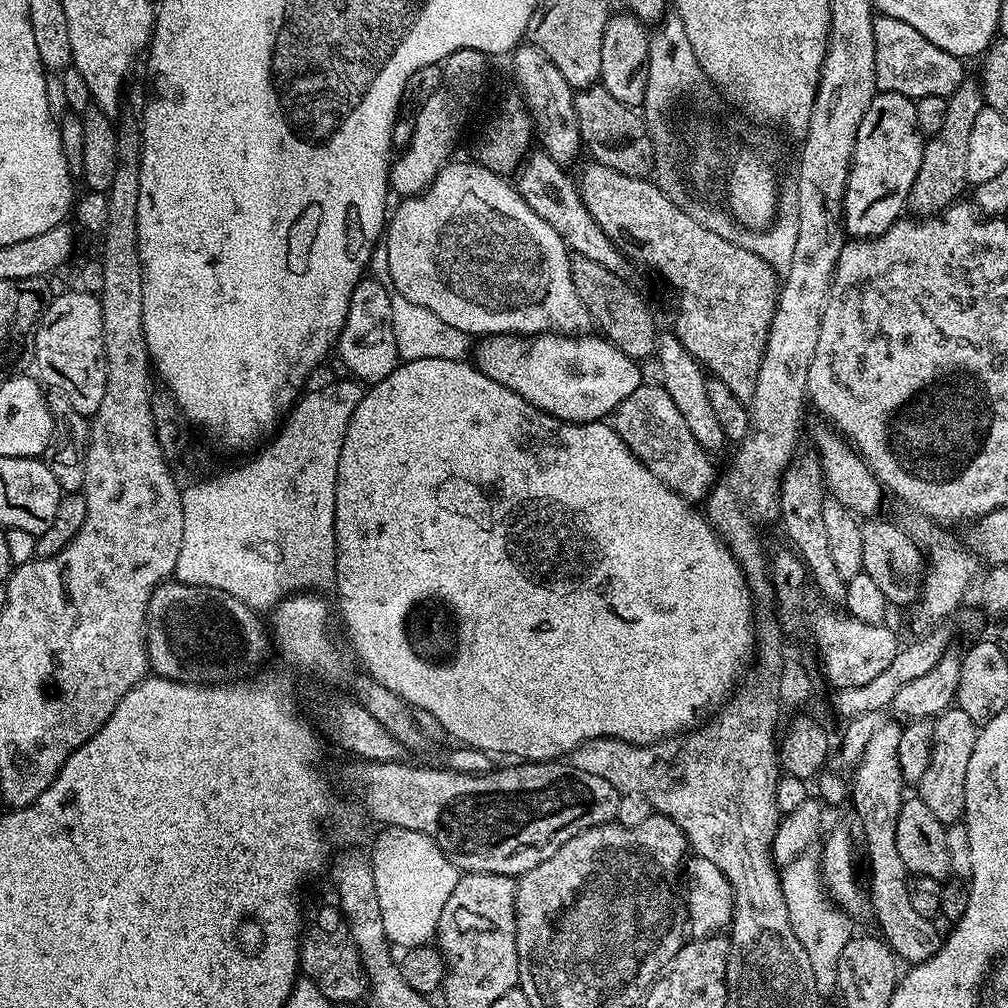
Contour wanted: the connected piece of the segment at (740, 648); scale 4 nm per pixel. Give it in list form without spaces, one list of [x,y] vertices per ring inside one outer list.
[[[418,358],[418,359],[417,359],[417,360],[405,360],[405,361],[403,361],[403,362],[401,362],[401,363],[399,363],[399,364],[397,364],[397,365],[396,365],[396,368],[395,368],[395,369],[394,369],[394,371],[393,371],[393,372],[391,372],[391,373],[390,373],[390,374],[386,374],[386,378],[382,378],[382,382],[378,382],[378,383],[377,383],[377,384],[374,384],[374,385],[371,385],[371,387],[369,387],[369,388],[368,388],[368,389],[367,389],[367,391],[365,391],[365,394],[364,394],[364,397],[363,397],[363,398],[362,398],[362,399],[361,399],[361,400],[360,400],[360,401],[359,401],[359,402],[358,402],[358,406],[357,406],[357,407],[356,407],[356,409],[355,409],[355,410],[354,410],[354,414],[353,414],[353,415],[352,415],[352,417],[351,417],[351,418],[350,418],[350,422],[349,422],[349,423],[348,423],[348,429],[347,429],[347,430],[346,430],[346,434],[345,434],[345,435],[344,435],[344,441],[343,441],[343,442],[342,442],[342,454],[341,454],[341,455],[340,455],[340,457],[339,457],[339,458],[338,458],[338,478],[337,478],[337,479],[336,479],[336,582],[335,582],[335,585],[334,585],[334,592],[337,592],[337,594],[338,594],[338,595],[340,595],[340,612],[339,612],[339,608],[338,608],[338,616],[339,616],[339,619],[340,619],[340,616],[341,616],[341,618],[342,618],[342,619],[344,619],[344,624],[345,624],[345,626],[346,626],[346,627],[348,627],[348,636],[349,636],[349,638],[350,638],[350,639],[352,639],[352,648],[353,648],[353,650],[354,650],[354,651],[356,651],[356,656],[357,656],[357,658],[358,658],[358,659],[360,659],[360,660],[361,660],[361,662],[362,662],[362,663],[364,663],[364,668],[365,668],[365,670],[366,670],[366,671],[368,671],[368,672],[365,672],[365,673],[367,673],[367,675],[368,675],[368,676],[369,676],[369,677],[371,677],[371,679],[373,679],[373,680],[377,680],[377,682],[378,682],[378,683],[380,683],[380,684],[381,684],[381,685],[382,685],[382,686],[386,686],[386,690],[390,690],[390,691],[391,691],[391,692],[393,692],[393,693],[394,693],[394,695],[396,695],[396,696],[397,696],[397,697],[398,697],[398,698],[399,698],[399,699],[400,699],[400,700],[402,700],[402,701],[404,701],[404,703],[405,703],[405,704],[407,704],[407,705],[409,705],[409,706],[411,706],[411,707],[412,707],[412,708],[413,708],[413,709],[416,709],[416,708],[421,708],[421,710],[422,710],[422,711],[424,711],[424,712],[429,712],[429,714],[430,714],[430,715],[432,715],[432,716],[433,716],[433,718],[434,718],[434,719],[436,719],[436,720],[437,720],[437,722],[438,722],[438,723],[440,723],[440,724],[441,724],[441,726],[442,726],[442,727],[444,727],[444,728],[445,728],[445,730],[446,730],[446,731],[448,731],[448,732],[449,732],[449,734],[450,734],[450,735],[452,735],[452,736],[453,736],[453,738],[454,738],[454,739],[456,739],[456,740],[453,740],[453,741],[456,741],[456,742],[459,742],[459,743],[460,743],[460,744],[461,744],[461,745],[464,745],[464,746],[467,746],[467,747],[470,747],[470,748],[477,748],[477,749],[478,749],[478,750],[482,750],[482,751],[483,751],[483,752],[486,752],[486,753],[489,753],[489,754],[497,754],[497,753],[496,753],[496,752],[501,752],[501,754],[502,754],[502,755],[504,755],[504,756],[516,756],[516,757],[512,757],[512,758],[515,758],[515,759],[516,759],[516,760],[517,760],[517,761],[520,761],[520,762],[556,762],[556,761],[559,761],[559,760],[560,760],[560,759],[561,759],[561,758],[564,758],[564,757],[567,757],[567,756],[568,756],[568,755],[569,755],[569,754],[571,754],[571,753],[572,753],[572,751],[573,751],[573,750],[574,750],[574,749],[575,749],[575,748],[577,748],[577,747],[578,747],[578,746],[582,746],[582,745],[583,745],[583,744],[585,744],[585,743],[586,743],[586,742],[590,742],[590,741],[591,741],[591,740],[597,740],[597,739],[598,739],[598,738],[602,738],[602,737],[603,737],[603,736],[610,736],[610,737],[613,737],[613,738],[615,738],[615,739],[617,739],[617,740],[624,740],[624,741],[625,741],[625,742],[627,742],[627,744],[639,744],[639,745],[641,745],[641,746],[643,746],[643,745],[646,745],[646,744],[656,744],[656,743],[657,743],[657,742],[658,742],[658,741],[659,741],[659,740],[666,740],[666,739],[668,739],[668,737],[670,737],[670,736],[679,736],[679,735],[681,735],[681,734],[683,734],[683,733],[686,733],[686,732],[690,732],[690,731],[692,731],[692,729],[693,729],[693,728],[695,728],[695,727],[697,727],[697,725],[699,725],[699,724],[700,724],[700,723],[701,723],[701,721],[703,721],[703,720],[704,720],[704,719],[705,719],[705,717],[707,717],[707,716],[708,716],[708,715],[709,715],[709,712],[708,712],[708,707],[712,707],[712,708],[713,708],[713,709],[712,709],[712,710],[716,710],[716,709],[719,709],[719,708],[720,708],[720,707],[721,707],[721,705],[723,705],[723,704],[724,704],[724,703],[725,703],[725,701],[727,701],[727,700],[728,700],[728,699],[729,699],[729,697],[731,697],[731,696],[732,696],[732,695],[733,695],[733,692],[734,692],[734,689],[735,689],[735,688],[736,688],[736,687],[737,687],[737,684],[736,684],[736,679],[738,679],[738,678],[739,678],[739,676],[740,676],[740,671],[742,671],[742,670],[743,670],[743,668],[744,668],[744,663],[746,663],[746,662],[747,662],[747,660],[748,660],[748,659],[750,659],[750,658],[751,658],[751,656],[752,656],[752,659],[753,659],[753,656],[754,656],[754,636],[753,636],[753,640],[752,640],[752,604],[753,604],[753,605],[754,605],[754,597],[753,597],[753,594],[752,594],[752,590],[751,590],[751,588],[749,588],[749,587],[748,587],[748,579],[747,579],[747,578],[745,578],[745,576],[744,576],[744,570],[743,570],[743,568],[741,568],[741,566],[740,566],[740,562],[739,562],[739,560],[736,560],[736,559],[735,559],[735,558],[733,558],[733,556],[732,556],[732,552],[731,552],[731,550],[729,550],[729,548],[728,548],[728,546],[727,546],[727,544],[725,544],[725,543],[724,543],[724,541],[723,541],[723,540],[721,540],[721,539],[720,539],[720,537],[719,537],[719,535],[718,535],[718,533],[717,533],[717,531],[716,531],[716,529],[715,529],[715,528],[713,528],[713,526],[712,526],[712,524],[711,524],[711,523],[710,523],[710,522],[709,522],[709,520],[708,520],[708,517],[707,517],[707,515],[705,515],[705,513],[704,513],[704,512],[703,512],[703,511],[701,511],[701,509],[700,509],[700,512],[699,512],[699,510],[698,510],[698,509],[696,509],[696,508],[699,508],[699,507],[697,507],[697,505],[696,505],[696,504],[695,504],[695,503],[693,503],[693,501],[690,501],[690,500],[688,500],[688,499],[686,499],[686,497],[684,497],[684,496],[680,496],[680,495],[678,495],[678,493],[676,493],[676,492],[672,492],[672,491],[670,491],[670,490],[669,490],[669,489],[668,489],[668,487],[666,487],[666,486],[665,486],[665,484],[663,484],[663,482],[661,482],[661,480],[660,480],[660,479],[658,479],[658,477],[656,477],[656,475],[655,475],[655,474],[654,474],[654,473],[652,473],[652,472],[651,472],[651,470],[650,470],[650,469],[648,469],[648,467],[647,467],[647,466],[645,466],[645,464],[644,464],[644,463],[643,463],[643,462],[641,462],[641,461],[640,461],[640,459],[638,459],[638,458],[637,458],[637,457],[636,457],[636,456],[635,456],[635,454],[634,454],[634,453],[632,453],[632,451],[631,451],[631,450],[629,450],[629,449],[628,449],[628,447],[627,447],[627,446],[626,446],[626,442],[622,442],[622,438],[621,438],[621,437],[620,437],[620,436],[619,436],[619,434],[617,434],[617,433],[616,433],[616,429],[615,429],[615,427],[613,427],[613,425],[612,425],[612,424],[611,424],[611,423],[608,423],[608,422],[597,422],[597,423],[594,423],[594,424],[571,424],[571,423],[570,423],[570,422],[566,422],[566,421],[565,421],[565,420],[559,420],[559,419],[558,419],[558,418],[554,418],[554,417],[553,417],[553,416],[551,416],[551,415],[550,415],[550,414],[546,414],[546,413],[545,413],[545,412],[543,412],[543,411],[542,411],[542,410],[538,410],[538,409],[537,409],[537,408],[535,408],[535,407],[534,407],[534,406],[530,406],[530,402],[526,402],[526,401],[525,401],[525,400],[523,400],[523,398],[521,398],[521,396],[519,396],[519,395],[518,395],[518,394],[514,394],[514,390],[506,390],[506,386],[502,386],[502,385],[501,385],[501,384],[499,384],[499,383],[498,383],[498,382],[494,382],[494,378],[486,378],[486,374],[482,374],[482,373],[481,373],[481,372],[480,372],[480,370],[479,370],[479,368],[477,368],[477,367],[475,367],[475,366],[473,366],[473,365],[472,365],[472,364],[471,364],[471,363],[468,363],[468,362],[465,362],[465,361],[464,361],[464,360],[447,360],[447,359],[446,359],[446,358]]]

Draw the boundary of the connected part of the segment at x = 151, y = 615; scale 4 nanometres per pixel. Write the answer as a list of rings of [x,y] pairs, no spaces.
[[[169,578],[158,585],[148,603],[148,630],[146,633],[148,638],[148,667],[157,676],[164,676],[167,680],[181,680],[183,684],[224,684],[225,682],[235,682],[241,678],[251,677],[259,669],[256,667],[263,662],[264,655],[268,652],[268,644],[270,648],[269,629],[266,624],[266,629],[264,629],[263,622],[256,616],[259,615],[253,609],[247,608],[238,598],[226,596],[223,592],[213,588],[190,586],[175,578]]]

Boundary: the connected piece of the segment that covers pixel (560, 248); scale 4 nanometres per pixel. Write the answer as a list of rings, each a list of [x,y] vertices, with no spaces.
[[[449,162],[444,165],[443,170],[432,179],[432,185],[421,192],[419,196],[410,196],[399,201],[400,205],[393,207],[390,219],[386,224],[386,235],[382,242],[386,246],[386,258],[388,269],[392,279],[391,287],[395,295],[414,302],[417,306],[426,306],[430,314],[438,314],[446,326],[454,326],[454,330],[462,330],[467,336],[483,338],[485,336],[506,336],[509,334],[521,334],[523,336],[541,336],[544,332],[558,332],[561,334],[584,334],[593,327],[592,316],[582,306],[582,298],[578,298],[578,290],[574,290],[574,282],[570,278],[572,269],[572,256],[567,245],[558,236],[557,231],[540,218],[527,205],[517,192],[517,189],[507,184],[505,177],[499,172],[491,172],[483,168],[479,162],[472,164],[456,164]]]

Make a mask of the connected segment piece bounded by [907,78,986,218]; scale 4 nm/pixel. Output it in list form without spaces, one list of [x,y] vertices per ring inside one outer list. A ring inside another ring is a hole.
[[[966,78],[954,90],[954,94],[946,97],[946,119],[938,134],[927,137],[924,153],[922,154],[922,166],[918,166],[918,178],[914,178],[914,186],[908,195],[907,207],[912,208],[917,217],[935,216],[949,204],[959,201],[964,188],[969,187],[966,178],[966,157],[970,146],[970,129],[978,114],[986,107],[984,102],[984,90],[975,79]]]

